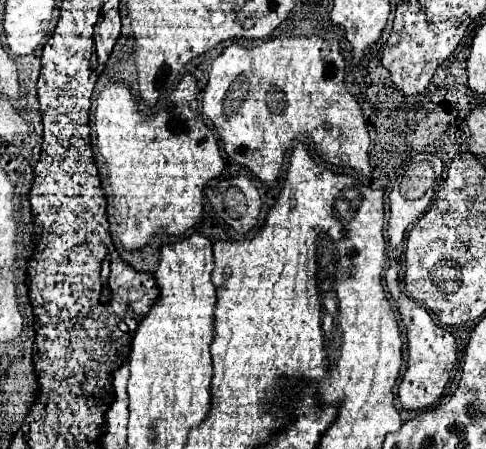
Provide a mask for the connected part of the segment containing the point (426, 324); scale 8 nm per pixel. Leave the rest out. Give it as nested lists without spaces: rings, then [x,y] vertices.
[[[396,268],[386,270],[385,280],[388,292],[396,300],[408,336],[408,366],[398,386],[398,400],[404,410],[424,410],[442,396],[444,386],[450,380],[450,372],[456,362],[456,340],[448,330],[444,330],[432,320],[428,310],[424,310],[416,300],[412,300],[404,292],[400,292]]]

